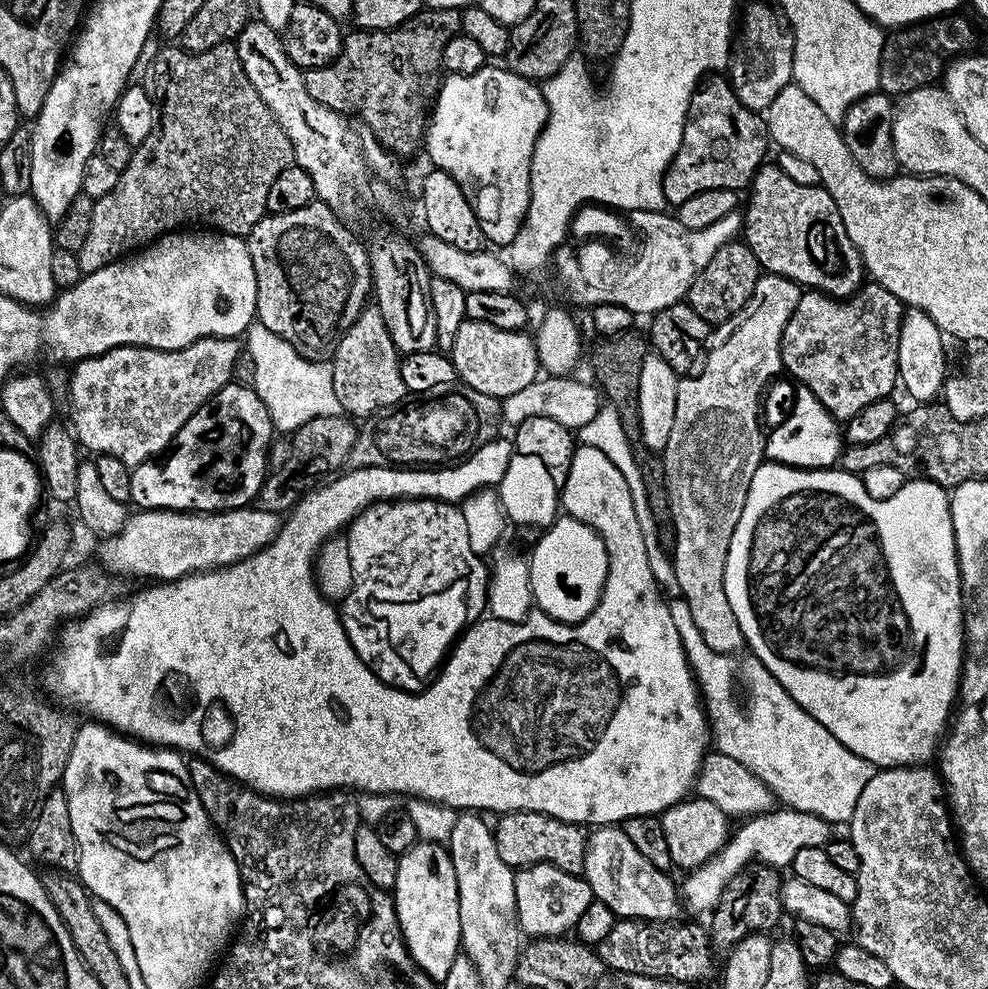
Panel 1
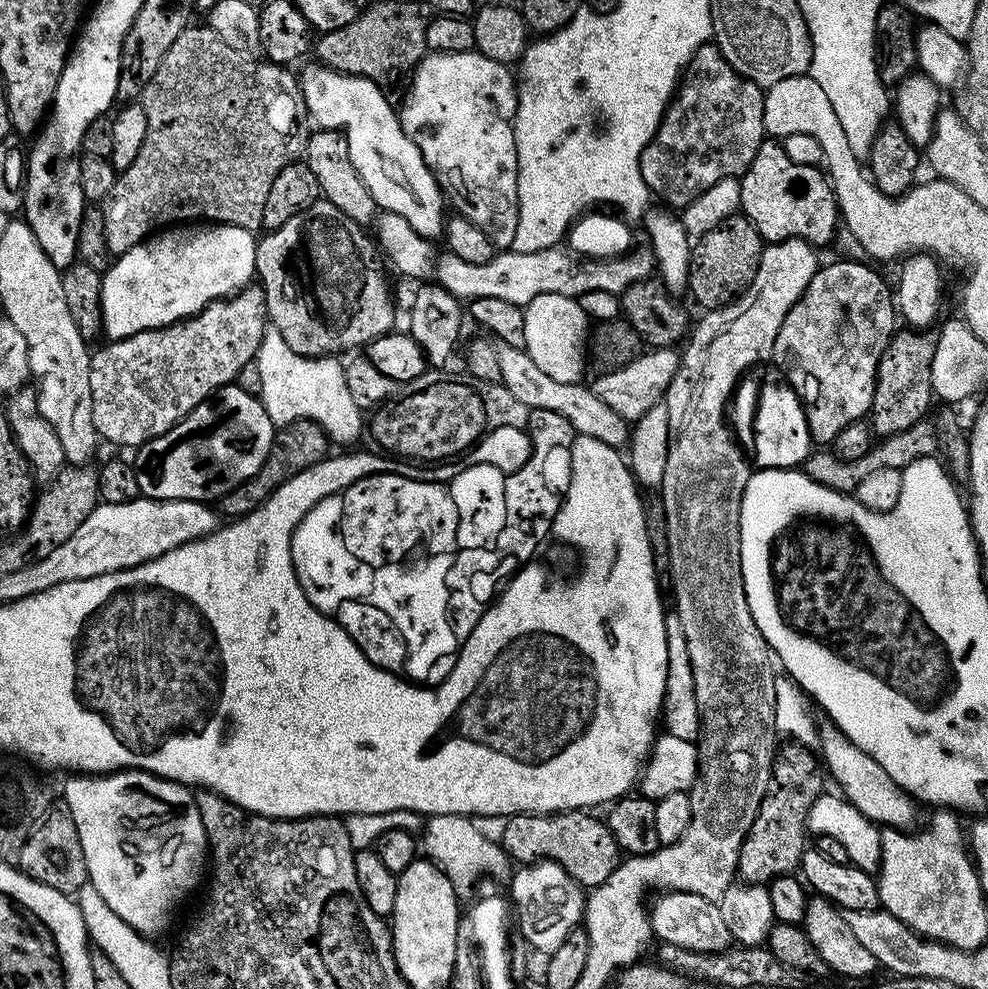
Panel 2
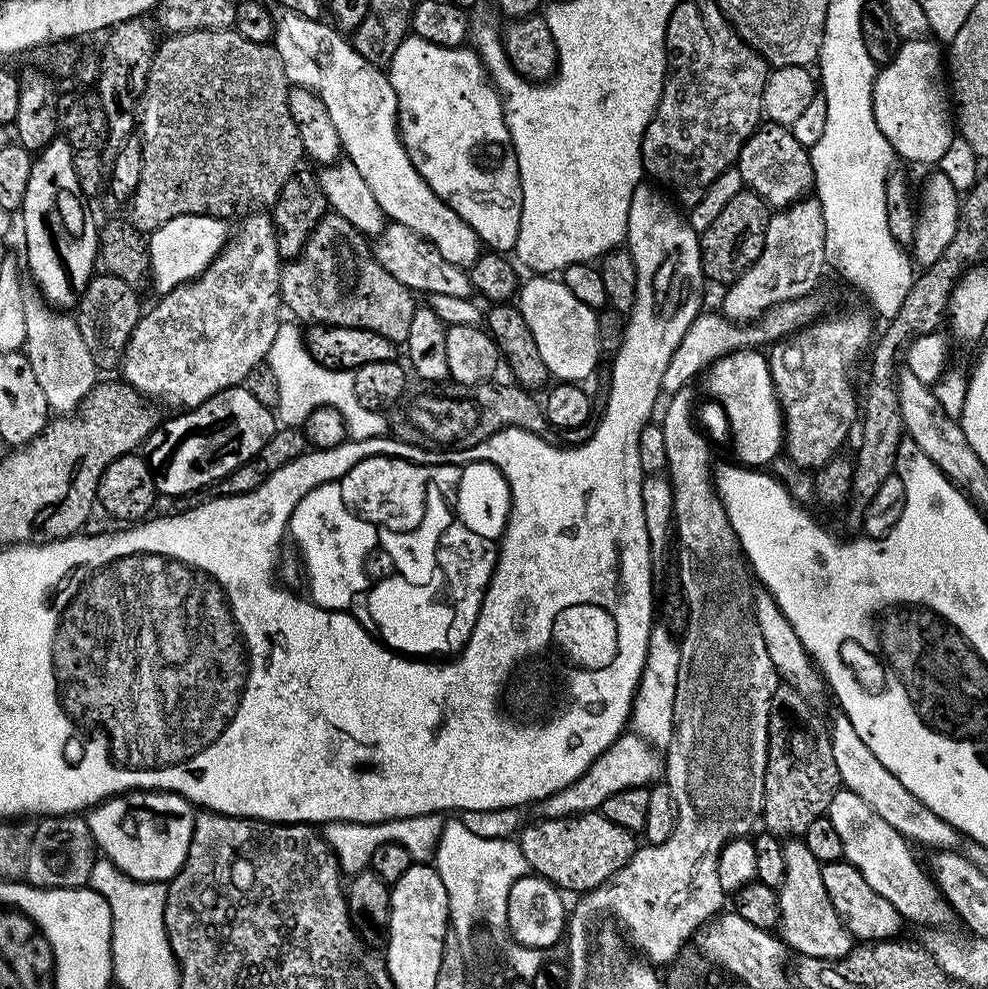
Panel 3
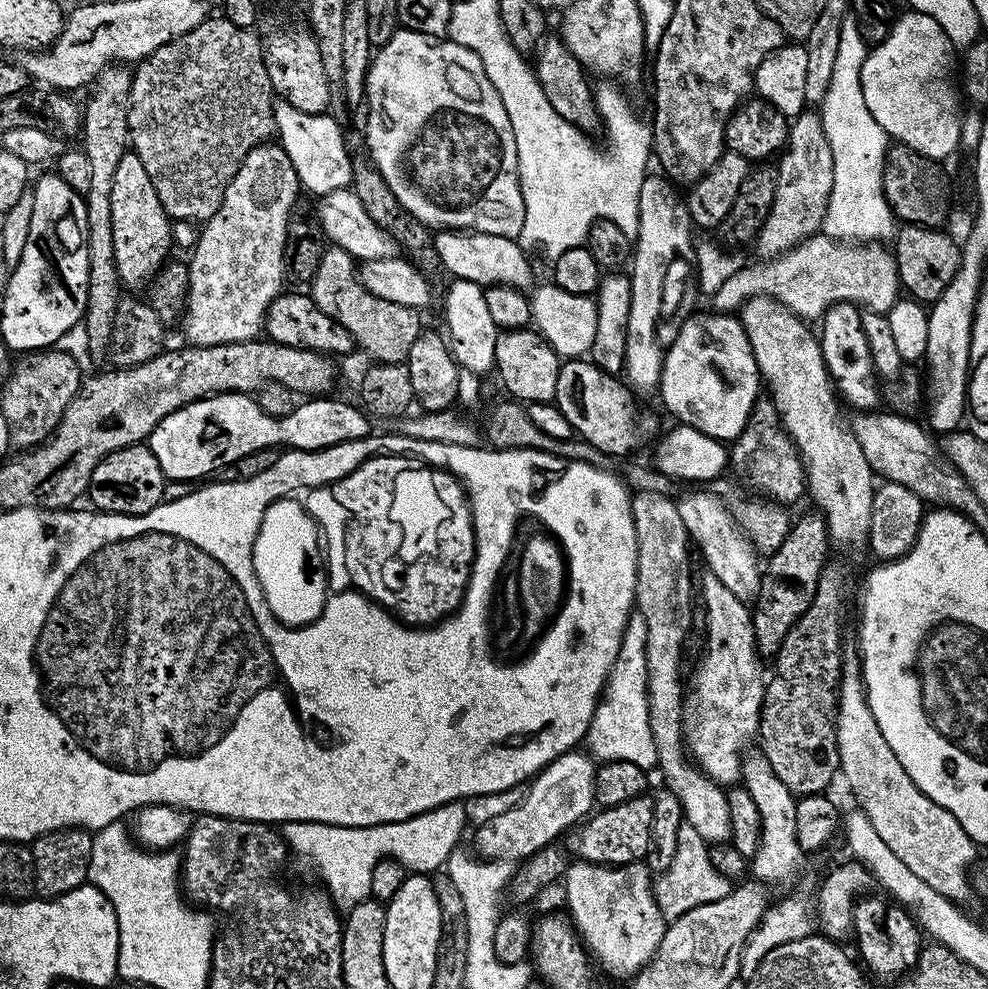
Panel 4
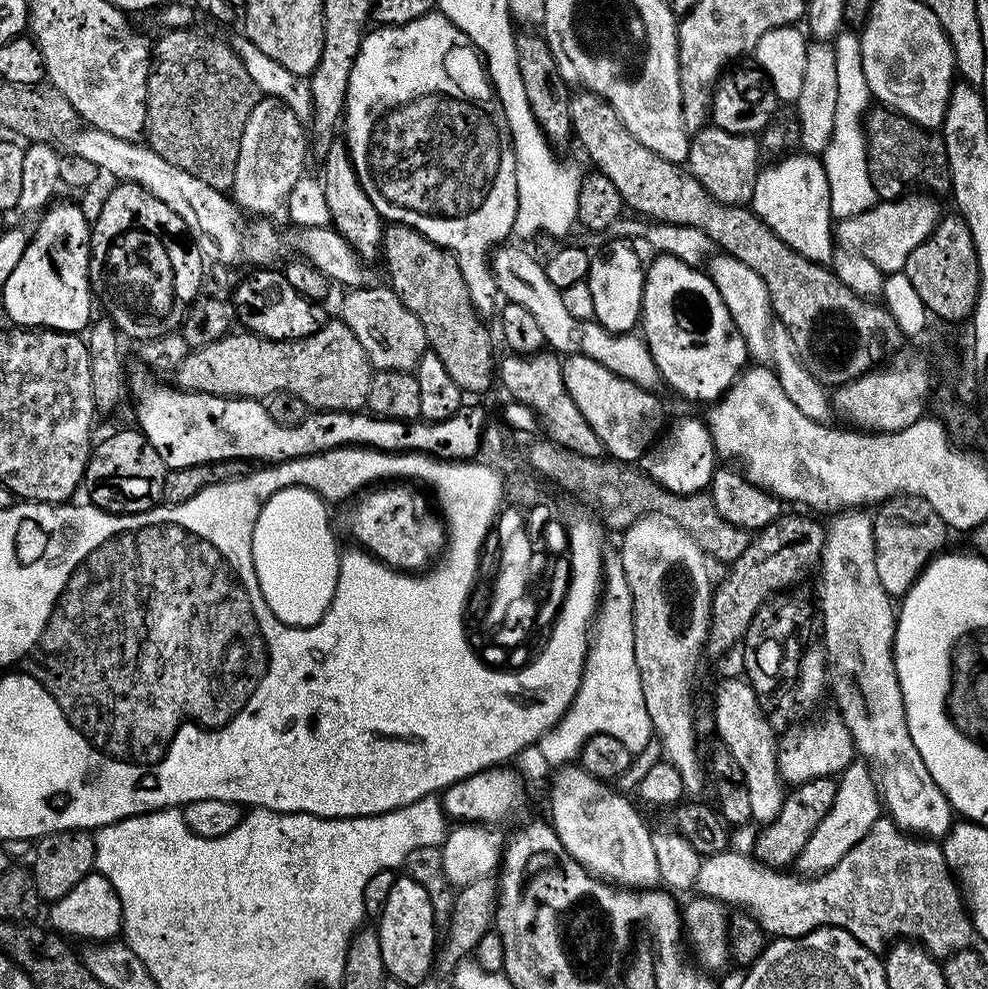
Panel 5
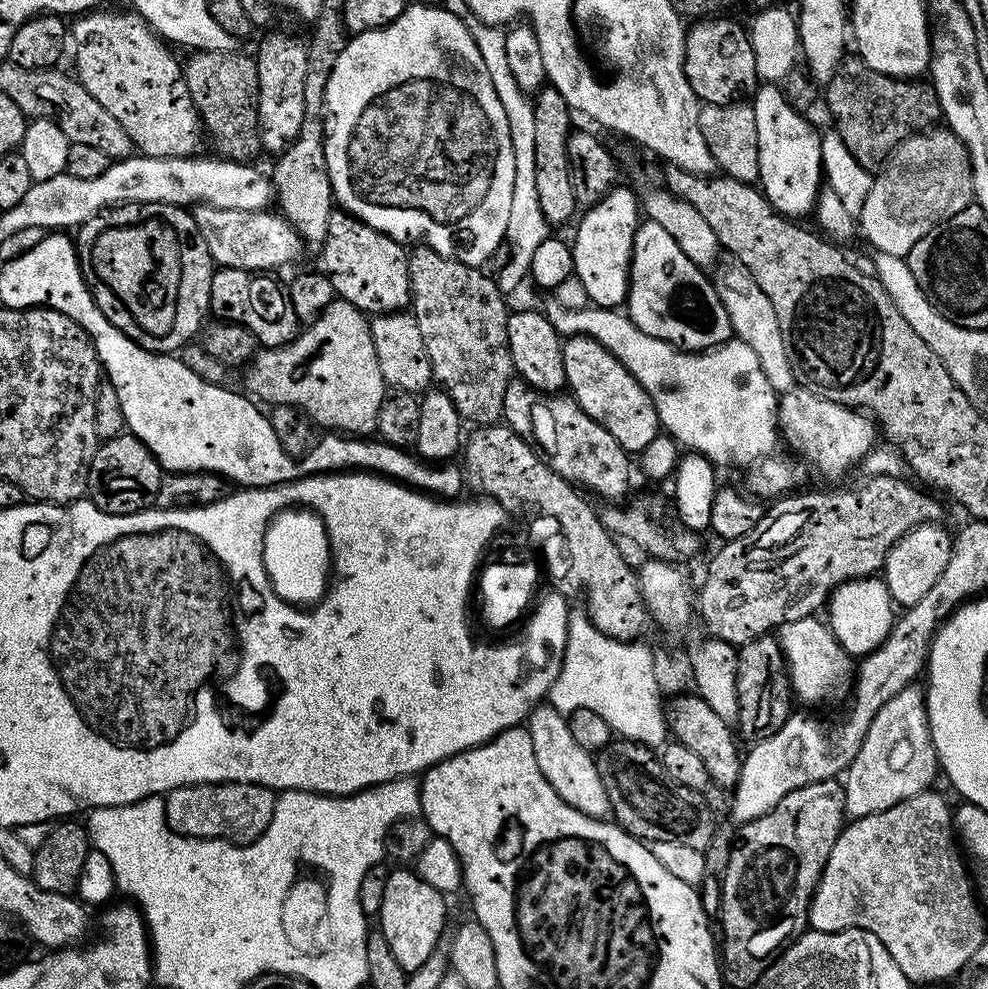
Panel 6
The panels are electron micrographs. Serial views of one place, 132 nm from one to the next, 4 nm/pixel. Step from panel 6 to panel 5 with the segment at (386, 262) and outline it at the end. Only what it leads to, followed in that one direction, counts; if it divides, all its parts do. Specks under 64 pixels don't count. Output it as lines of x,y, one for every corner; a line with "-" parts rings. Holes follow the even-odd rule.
342,138
330,142
330,150
322,157
324,176
322,183
326,194
326,204
332,215
331,227
339,232
348,245
356,251
357,256
367,258
381,251
381,240
386,227
383,216
374,210
370,198
366,198
366,190
362,190
362,182
358,182
358,174
354,170
354,162
350,158
348,143

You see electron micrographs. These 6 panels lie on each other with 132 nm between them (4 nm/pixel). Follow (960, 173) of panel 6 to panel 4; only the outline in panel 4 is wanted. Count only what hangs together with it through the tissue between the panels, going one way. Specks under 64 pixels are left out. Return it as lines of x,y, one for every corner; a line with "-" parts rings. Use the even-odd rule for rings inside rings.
817,234
799,244
797,248
791,248
789,252
782,253
781,256
756,262
753,268
743,266
710,296
710,302
716,307
713,309
717,313
732,314
743,308
744,301
750,296
770,296
779,304
784,304
792,315
812,322
815,316
816,319
823,317
827,308
834,306
835,303
852,303
874,312
887,314
898,299
899,288
900,279
896,277
896,257
891,251
883,252
880,246
849,246
847,243
831,240
829,236

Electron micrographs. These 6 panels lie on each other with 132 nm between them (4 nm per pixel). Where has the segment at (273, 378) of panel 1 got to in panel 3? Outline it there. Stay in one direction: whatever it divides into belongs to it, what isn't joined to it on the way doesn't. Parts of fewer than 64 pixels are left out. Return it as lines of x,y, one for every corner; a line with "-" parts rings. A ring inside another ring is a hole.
281,322
278,330
274,334
274,342
268,351
266,367
274,374
274,379
278,382
278,402
274,409
279,423
284,426
300,426
307,421
309,414
319,408
332,408
344,419
344,431
349,440
369,440
375,436
383,436
389,430
387,415
384,412
366,410
362,402
358,402
358,393
354,391
354,378
352,372
338,368
327,368
318,362
310,354
310,350
304,345
304,332
301,325
296,322

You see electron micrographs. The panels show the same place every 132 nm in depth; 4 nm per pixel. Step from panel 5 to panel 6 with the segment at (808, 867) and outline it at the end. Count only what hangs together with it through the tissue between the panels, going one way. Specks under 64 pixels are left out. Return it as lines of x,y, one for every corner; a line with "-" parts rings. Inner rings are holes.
909,686
898,690
874,714
870,726
864,735
862,746
858,754
848,764
842,776
844,785
844,810
852,820
857,820
870,814
878,814
882,810
890,810
898,802
906,798
914,798
914,794
927,792
933,787
938,776
938,761
936,759
936,747
932,741
932,731
928,729
928,705
926,692
923,687

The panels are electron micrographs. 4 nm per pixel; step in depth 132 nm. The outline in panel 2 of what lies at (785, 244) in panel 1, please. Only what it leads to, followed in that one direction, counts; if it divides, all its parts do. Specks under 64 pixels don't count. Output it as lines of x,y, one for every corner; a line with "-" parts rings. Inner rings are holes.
765,138
754,154
754,162
739,177
742,198
740,212
757,228
764,242
804,240
821,246
836,236
838,209
831,183
817,166
801,166
786,154
783,143

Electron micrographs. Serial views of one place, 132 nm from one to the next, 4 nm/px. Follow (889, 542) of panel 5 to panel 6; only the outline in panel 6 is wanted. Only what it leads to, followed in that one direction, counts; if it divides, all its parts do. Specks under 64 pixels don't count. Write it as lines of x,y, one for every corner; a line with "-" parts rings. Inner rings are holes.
939,523
919,524
917,528
911,528
884,556
884,567
882,569
882,579
890,590
893,601
901,609
914,606
918,598
922,598
942,578
942,570
946,570
946,562
950,562
952,553
953,537
948,536
944,528
939,528

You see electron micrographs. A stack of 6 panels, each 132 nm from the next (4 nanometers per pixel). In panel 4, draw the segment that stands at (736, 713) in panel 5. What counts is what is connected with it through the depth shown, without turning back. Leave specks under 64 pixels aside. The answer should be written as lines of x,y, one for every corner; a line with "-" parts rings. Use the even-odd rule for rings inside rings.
758,748
745,753
741,761
742,786
750,794
762,820
762,838
750,860
751,875
763,883
780,882
792,877
804,853
797,842
797,799
771,769
769,759

